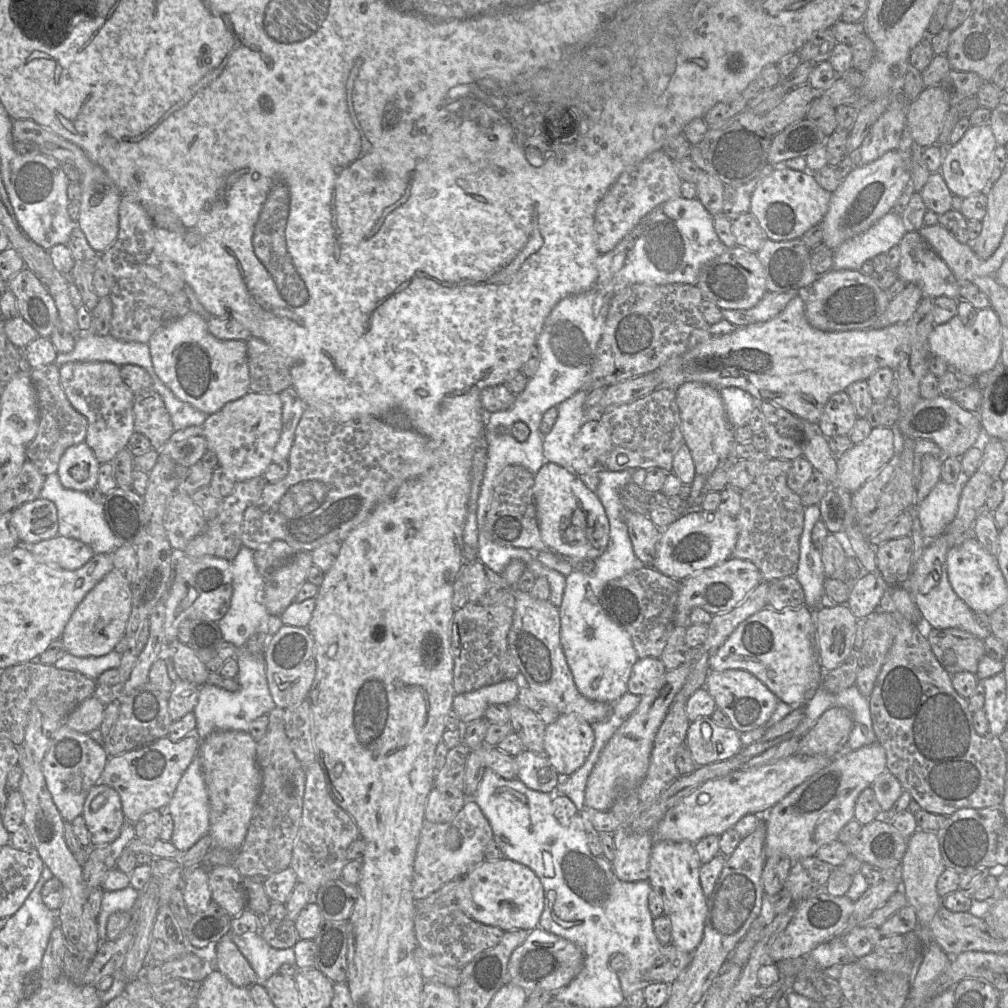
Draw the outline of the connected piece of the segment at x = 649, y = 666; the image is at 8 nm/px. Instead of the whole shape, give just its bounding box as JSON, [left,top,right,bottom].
[628,658,667,696]

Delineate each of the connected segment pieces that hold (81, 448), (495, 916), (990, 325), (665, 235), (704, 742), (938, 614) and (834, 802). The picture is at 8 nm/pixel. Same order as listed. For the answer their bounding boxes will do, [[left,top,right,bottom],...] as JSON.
[[56,441,99,492],[456,858,545,931],[929,307,1002,377],[477,196,726,533],[686,717,743,766],[901,532,991,640],[760,742,886,863]]

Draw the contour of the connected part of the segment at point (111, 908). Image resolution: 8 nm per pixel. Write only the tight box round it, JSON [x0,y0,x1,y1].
[97,885,140,941]

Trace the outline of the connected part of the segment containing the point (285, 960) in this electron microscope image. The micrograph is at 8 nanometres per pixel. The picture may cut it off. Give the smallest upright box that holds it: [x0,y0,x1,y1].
[231,932,298,983]

